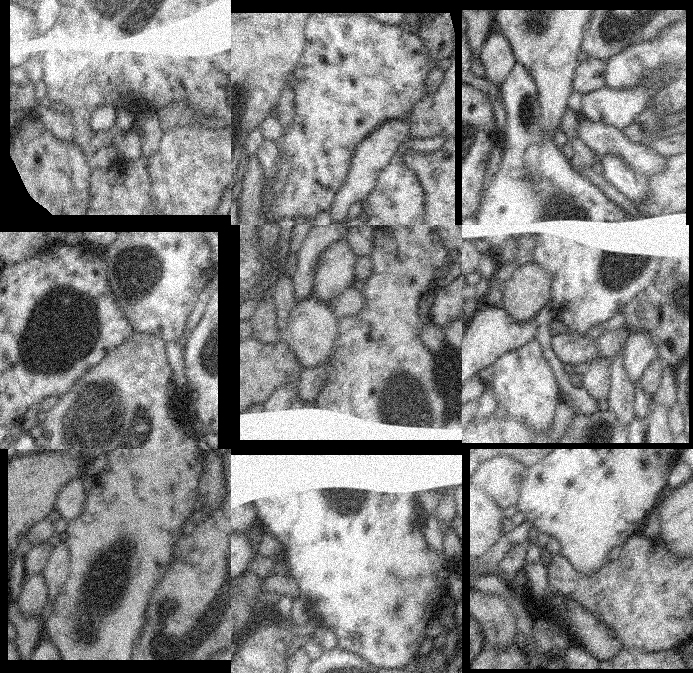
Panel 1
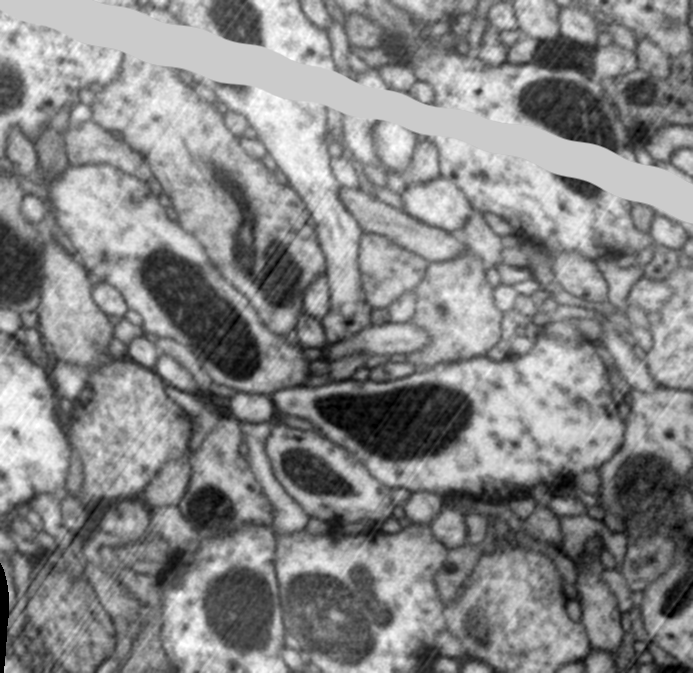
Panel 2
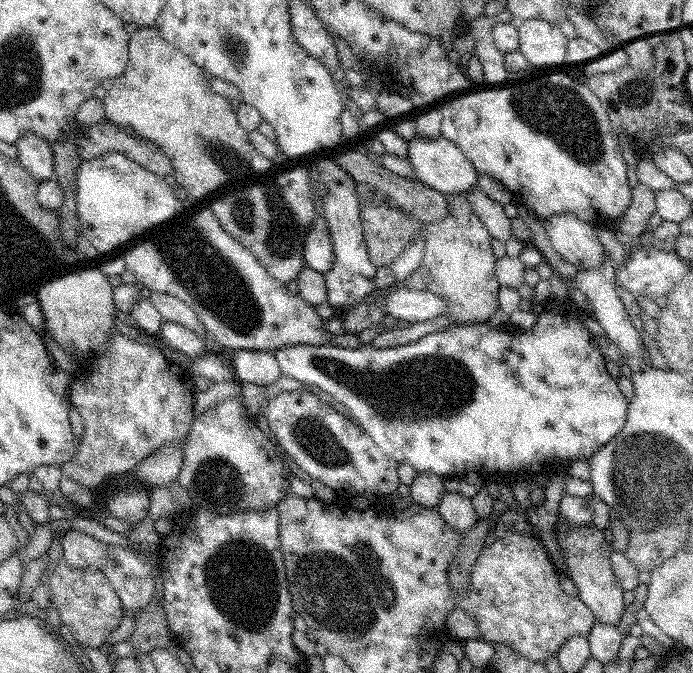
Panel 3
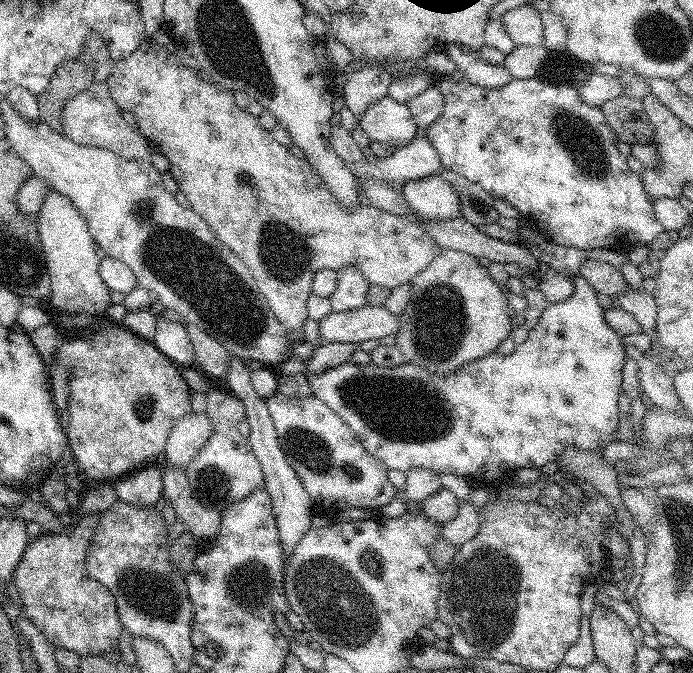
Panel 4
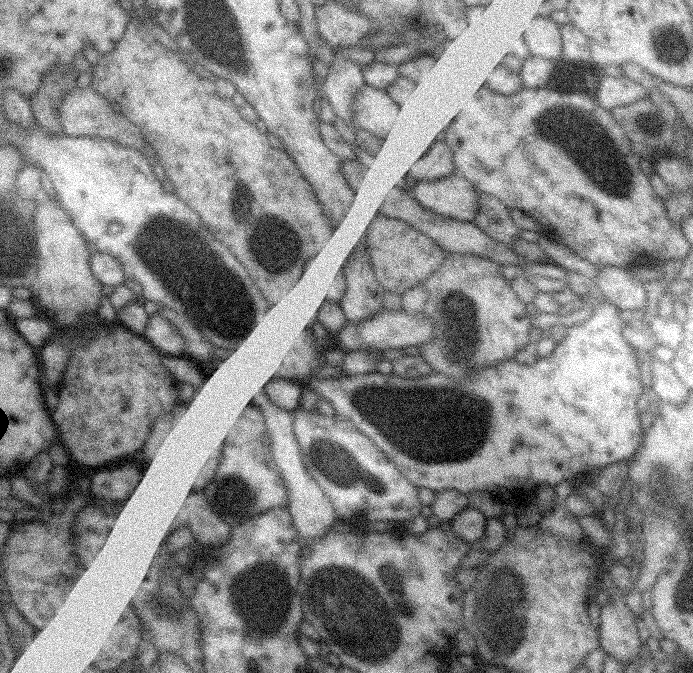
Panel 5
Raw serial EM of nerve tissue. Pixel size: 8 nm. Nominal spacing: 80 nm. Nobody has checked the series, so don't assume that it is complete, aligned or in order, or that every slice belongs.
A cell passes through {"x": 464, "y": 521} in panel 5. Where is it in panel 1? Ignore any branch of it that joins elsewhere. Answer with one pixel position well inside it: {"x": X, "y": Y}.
{"x": 235, "y": 556}

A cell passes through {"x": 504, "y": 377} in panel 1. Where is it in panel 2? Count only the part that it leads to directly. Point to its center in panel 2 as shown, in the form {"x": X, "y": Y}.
{"x": 652, "y": 296}

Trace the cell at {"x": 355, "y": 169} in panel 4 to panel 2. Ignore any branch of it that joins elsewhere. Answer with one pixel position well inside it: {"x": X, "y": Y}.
{"x": 426, "y": 166}

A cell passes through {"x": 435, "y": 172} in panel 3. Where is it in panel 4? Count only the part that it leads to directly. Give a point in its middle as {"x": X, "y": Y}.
{"x": 432, "y": 199}

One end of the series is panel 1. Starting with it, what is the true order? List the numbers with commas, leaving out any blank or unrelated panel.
1, 3, 2, 5, 4

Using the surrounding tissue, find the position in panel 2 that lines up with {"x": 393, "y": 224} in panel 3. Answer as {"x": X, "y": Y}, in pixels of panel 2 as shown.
{"x": 393, "y": 263}

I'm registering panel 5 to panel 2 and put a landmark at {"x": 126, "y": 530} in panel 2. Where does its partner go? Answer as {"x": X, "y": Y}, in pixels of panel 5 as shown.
{"x": 113, "y": 498}

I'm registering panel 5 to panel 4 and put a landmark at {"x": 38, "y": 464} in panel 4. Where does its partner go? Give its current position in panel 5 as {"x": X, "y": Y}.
{"x": 20, "y": 451}

